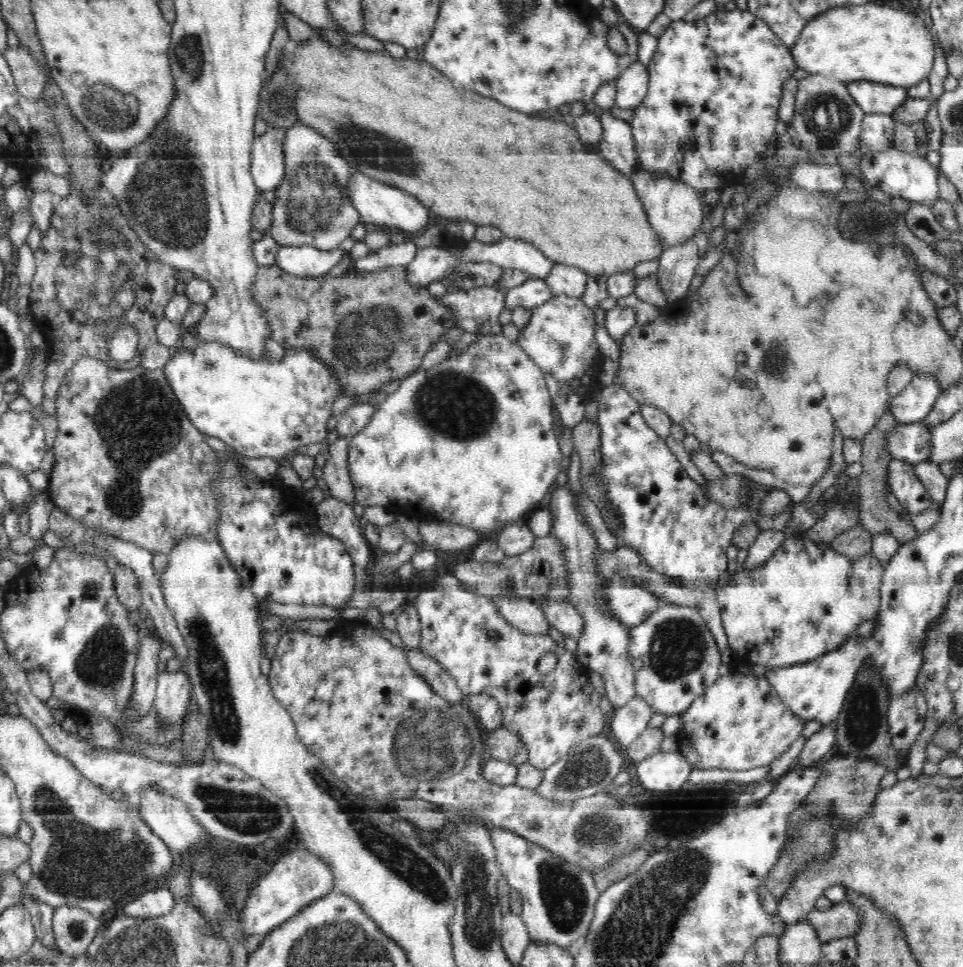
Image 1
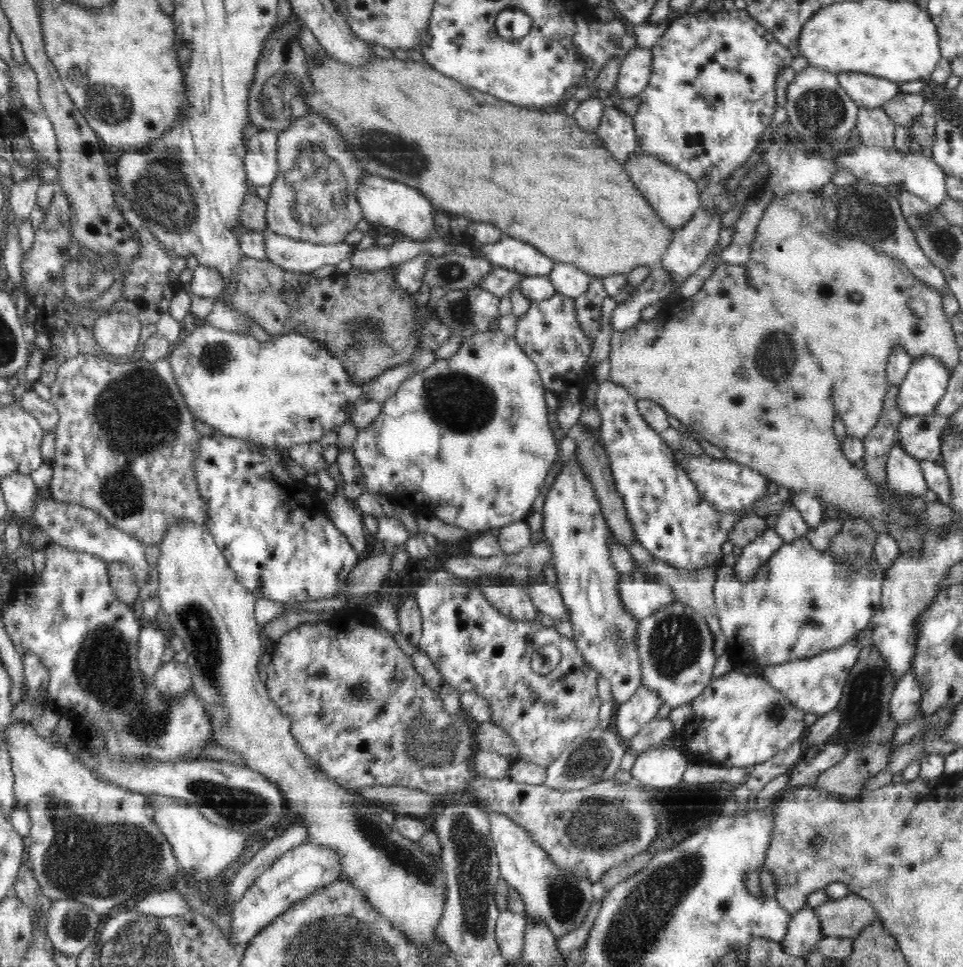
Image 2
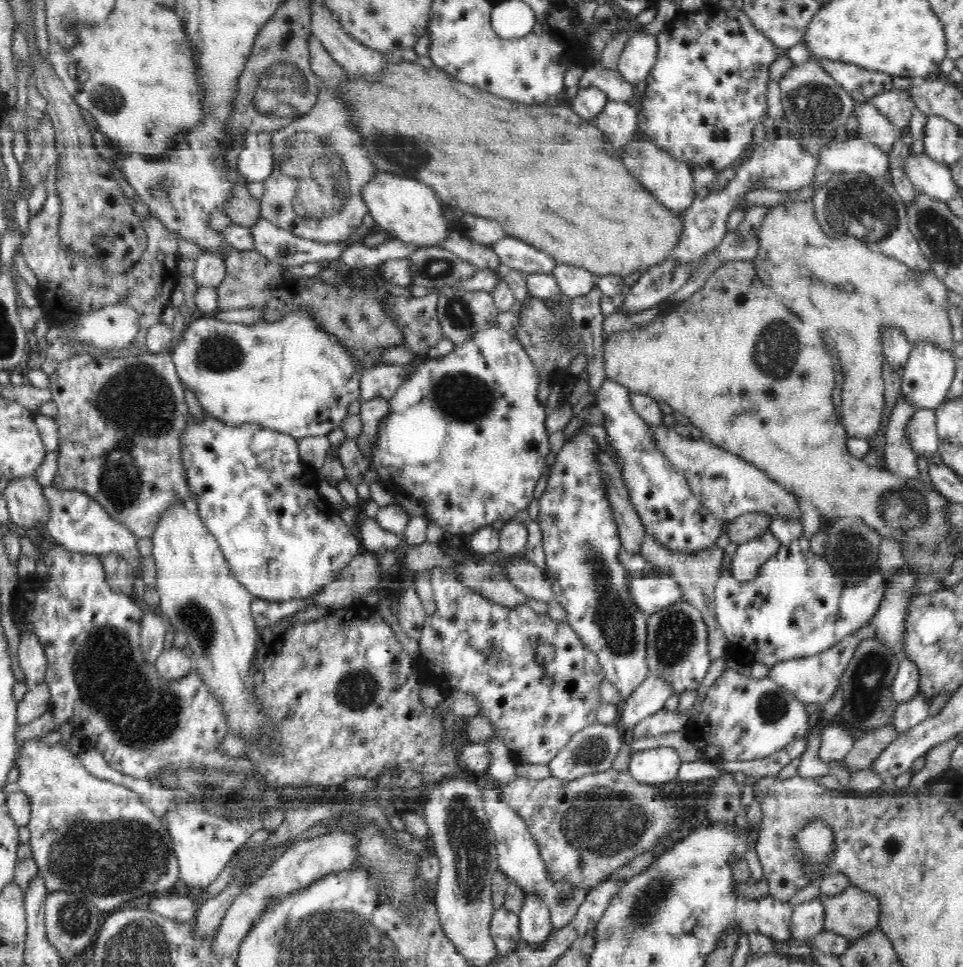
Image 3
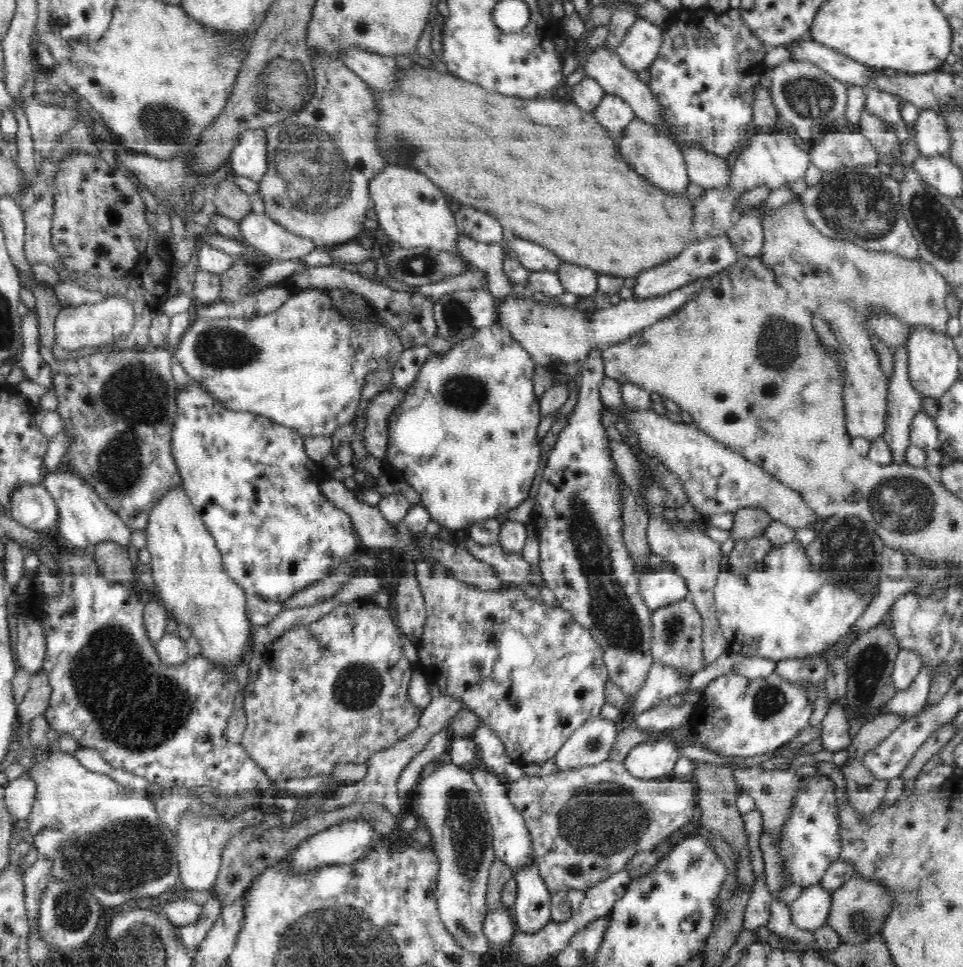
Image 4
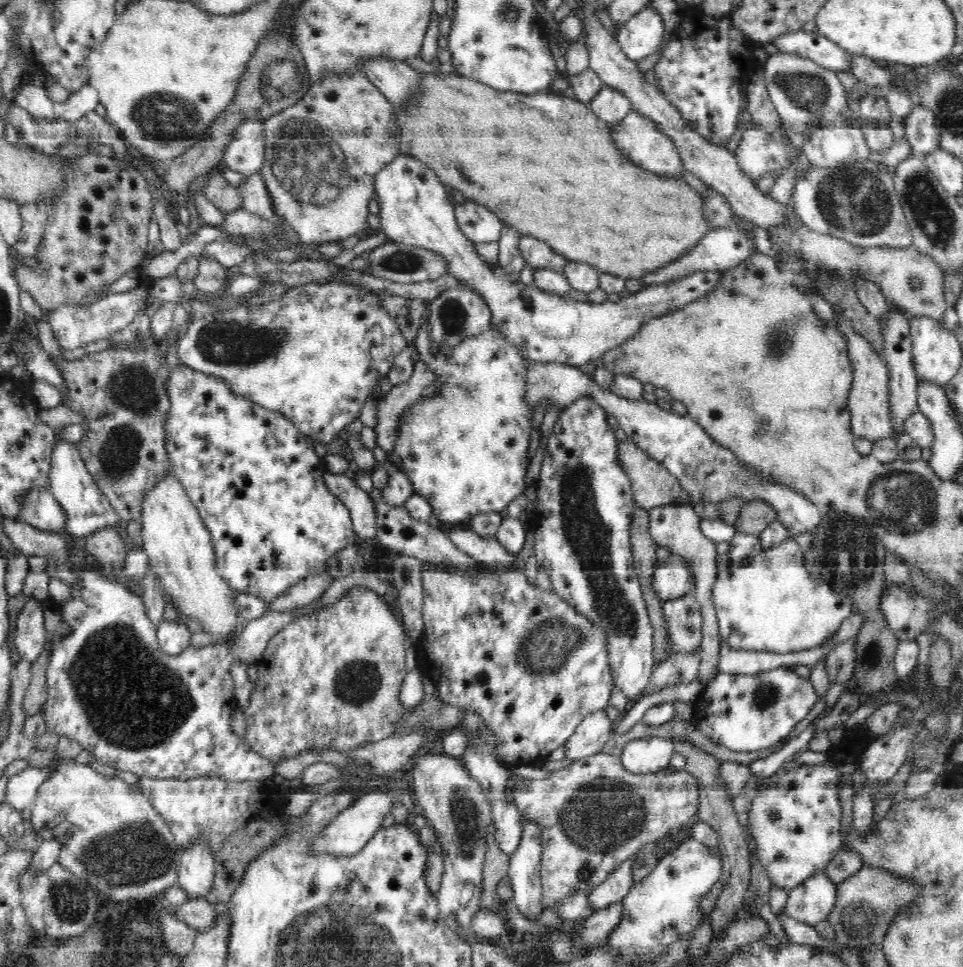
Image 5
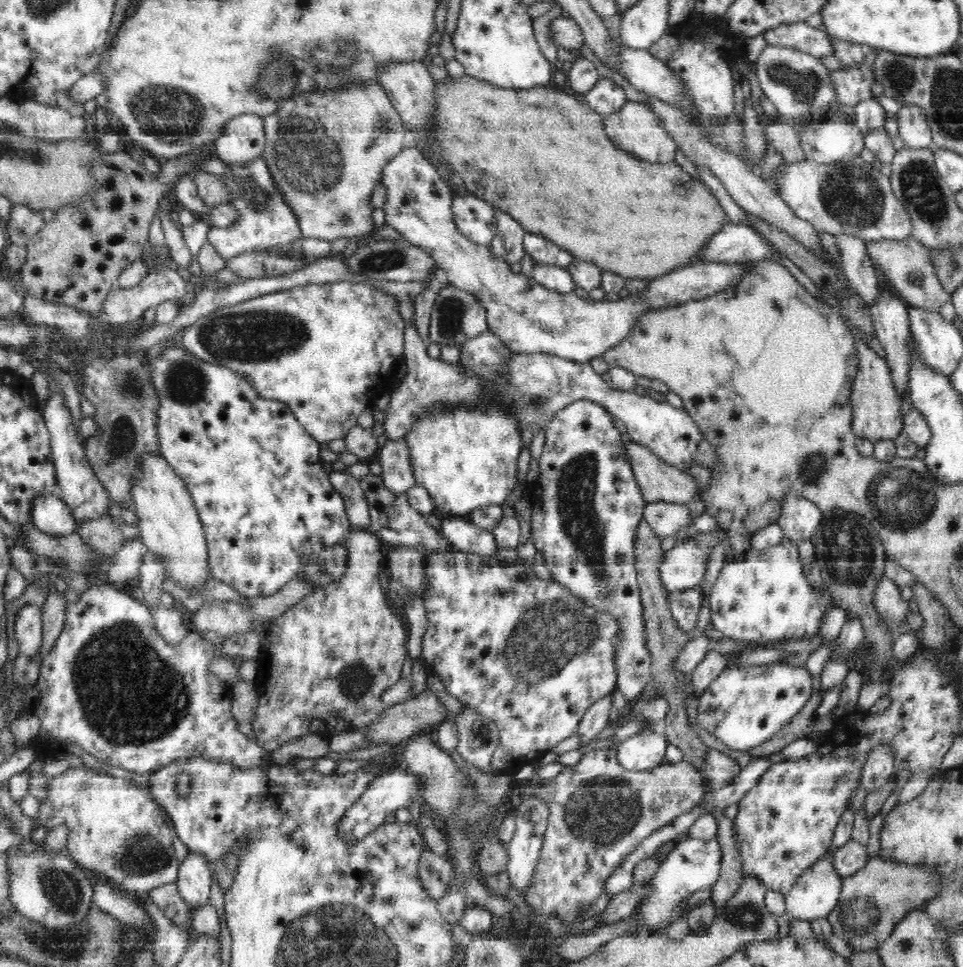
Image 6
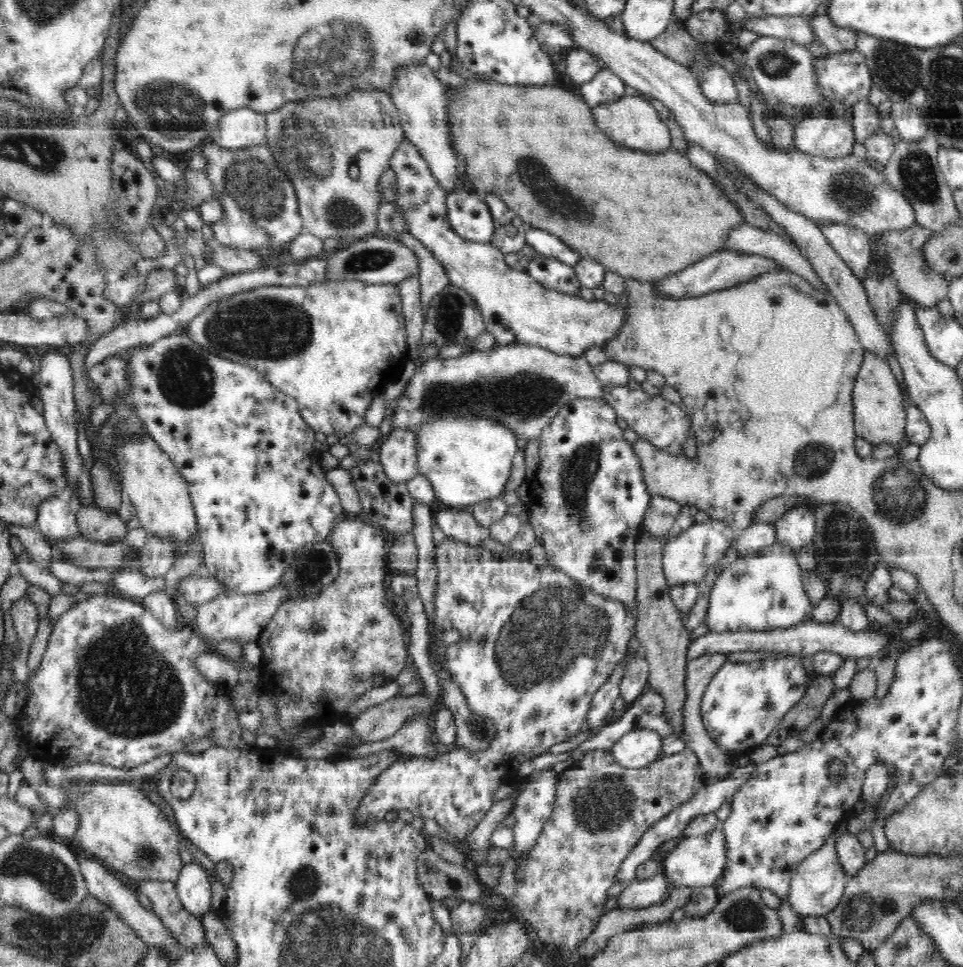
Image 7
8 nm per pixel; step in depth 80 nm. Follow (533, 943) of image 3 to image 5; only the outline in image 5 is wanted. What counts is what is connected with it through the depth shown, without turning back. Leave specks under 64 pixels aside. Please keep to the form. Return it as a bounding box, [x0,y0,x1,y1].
[507,817,546,922]

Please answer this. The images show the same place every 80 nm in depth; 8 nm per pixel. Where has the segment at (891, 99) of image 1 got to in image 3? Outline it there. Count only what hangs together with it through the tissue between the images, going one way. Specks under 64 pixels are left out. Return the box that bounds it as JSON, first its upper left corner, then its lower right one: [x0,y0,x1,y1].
[816,61,894,103]

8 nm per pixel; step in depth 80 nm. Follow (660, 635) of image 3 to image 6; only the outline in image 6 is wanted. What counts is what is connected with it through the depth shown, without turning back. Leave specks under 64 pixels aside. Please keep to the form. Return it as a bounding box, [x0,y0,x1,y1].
[667,588,702,640]

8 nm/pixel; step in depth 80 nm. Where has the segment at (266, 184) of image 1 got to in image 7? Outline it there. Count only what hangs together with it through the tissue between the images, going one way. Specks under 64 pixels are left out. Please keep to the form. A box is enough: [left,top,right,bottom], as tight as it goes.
[211,109,267,152]

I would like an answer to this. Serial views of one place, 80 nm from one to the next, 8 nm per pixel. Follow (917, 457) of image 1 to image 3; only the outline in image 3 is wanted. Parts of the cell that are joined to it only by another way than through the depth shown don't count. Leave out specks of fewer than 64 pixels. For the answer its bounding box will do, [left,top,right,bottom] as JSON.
[906,409,939,460]

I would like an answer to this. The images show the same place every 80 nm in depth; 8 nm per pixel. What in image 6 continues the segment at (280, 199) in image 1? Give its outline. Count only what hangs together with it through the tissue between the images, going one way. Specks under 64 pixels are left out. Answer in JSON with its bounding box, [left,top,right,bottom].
[262,80,408,241]

